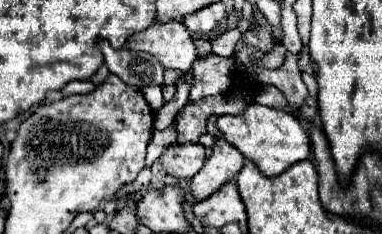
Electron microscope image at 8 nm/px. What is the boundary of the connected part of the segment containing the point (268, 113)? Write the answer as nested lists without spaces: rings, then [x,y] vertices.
[[[250,103],[240,115],[220,115],[218,127],[224,139],[234,145],[246,159],[254,161],[258,169],[268,175],[280,175],[294,163],[308,159],[310,155],[310,139],[306,139],[306,131],[300,121],[284,109],[266,107],[260,103]]]

